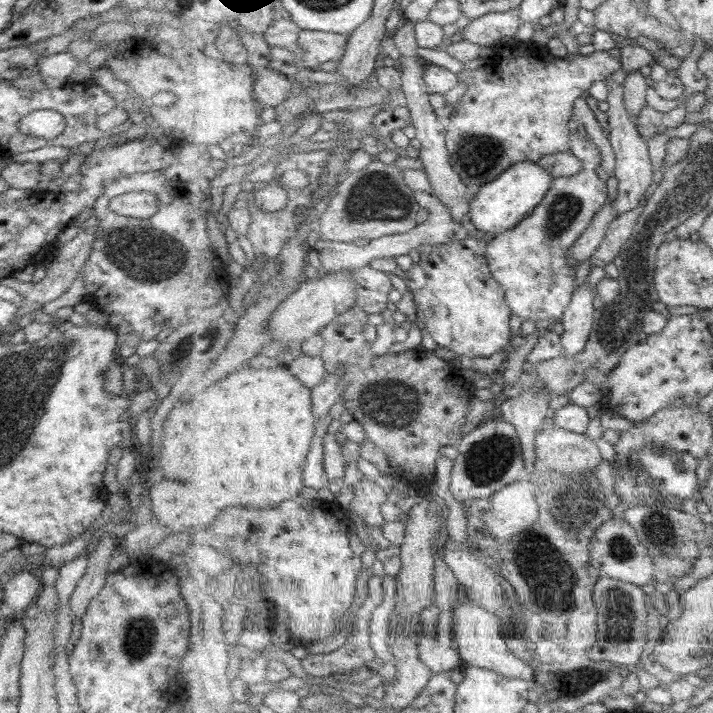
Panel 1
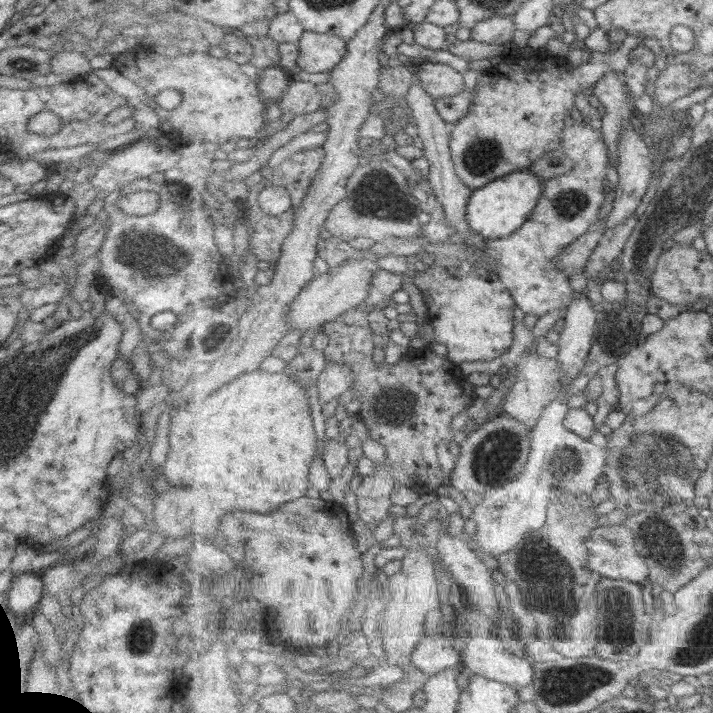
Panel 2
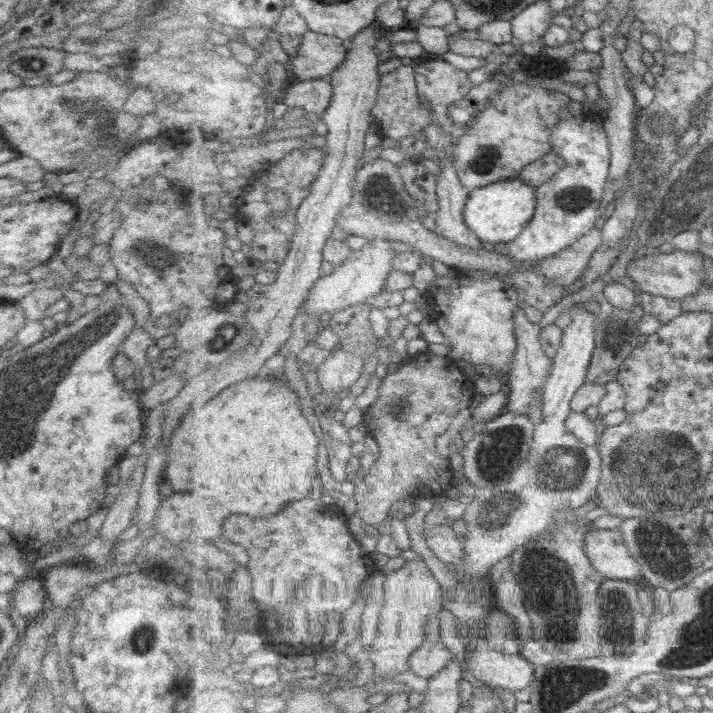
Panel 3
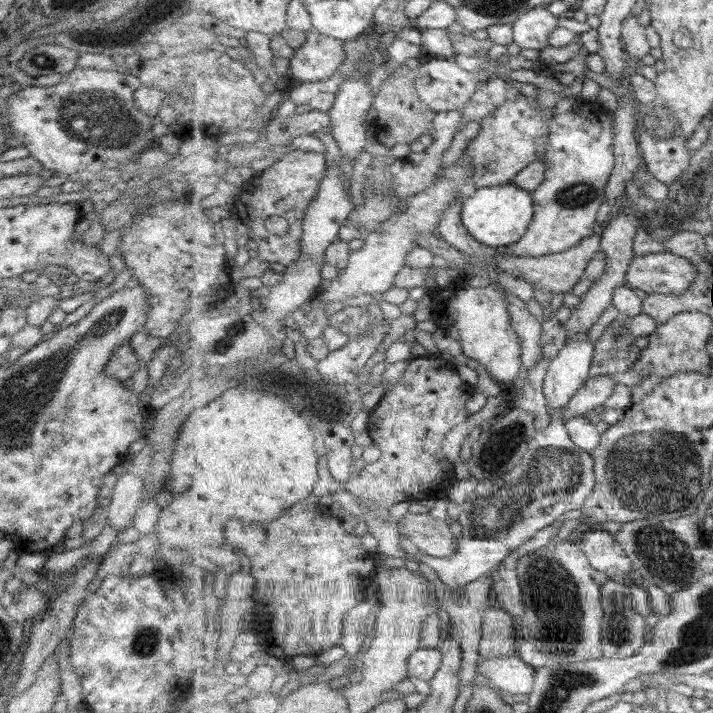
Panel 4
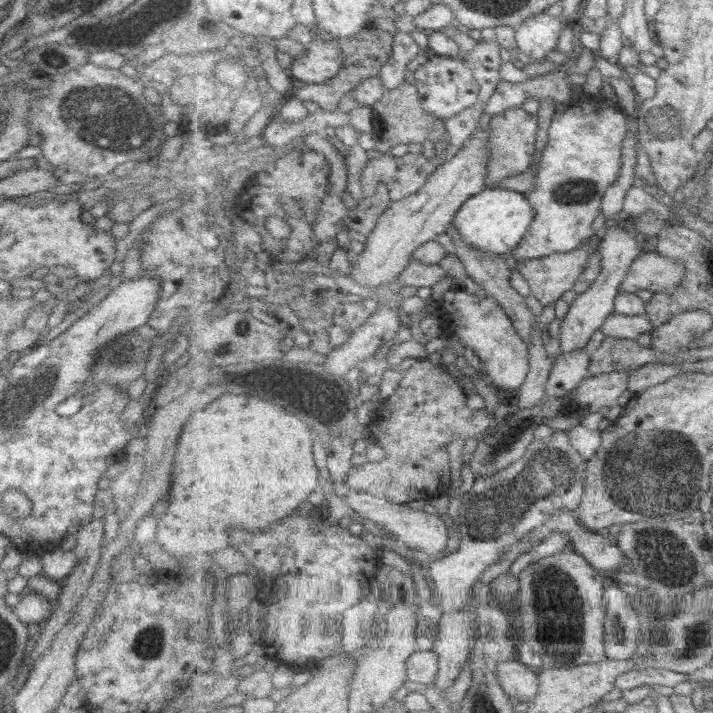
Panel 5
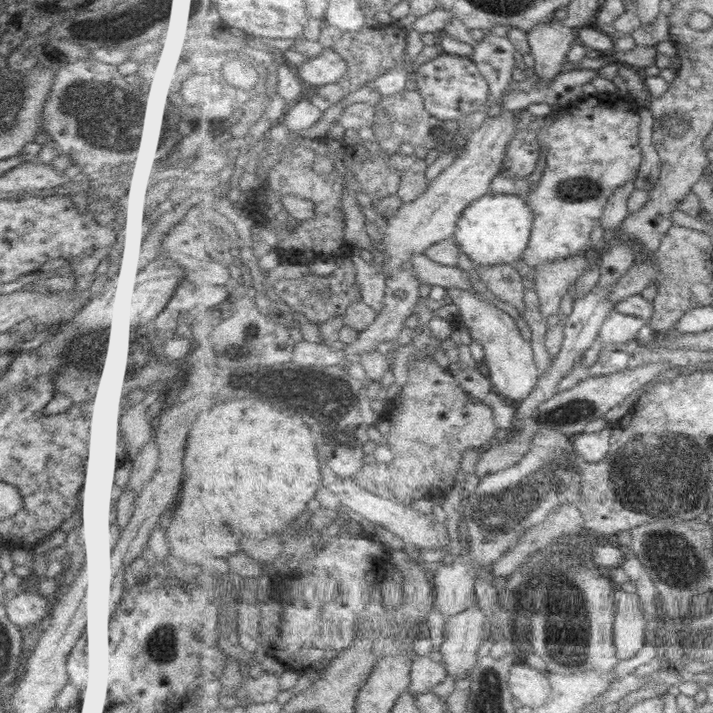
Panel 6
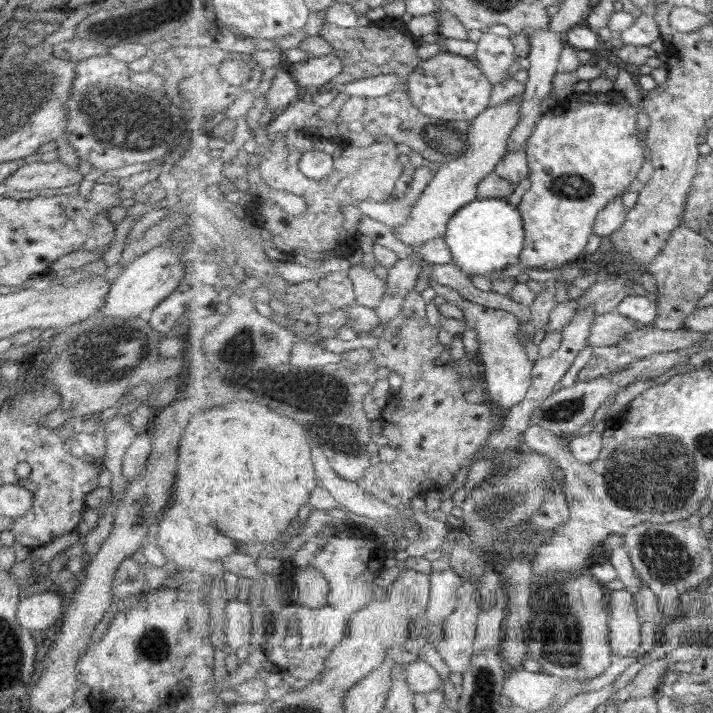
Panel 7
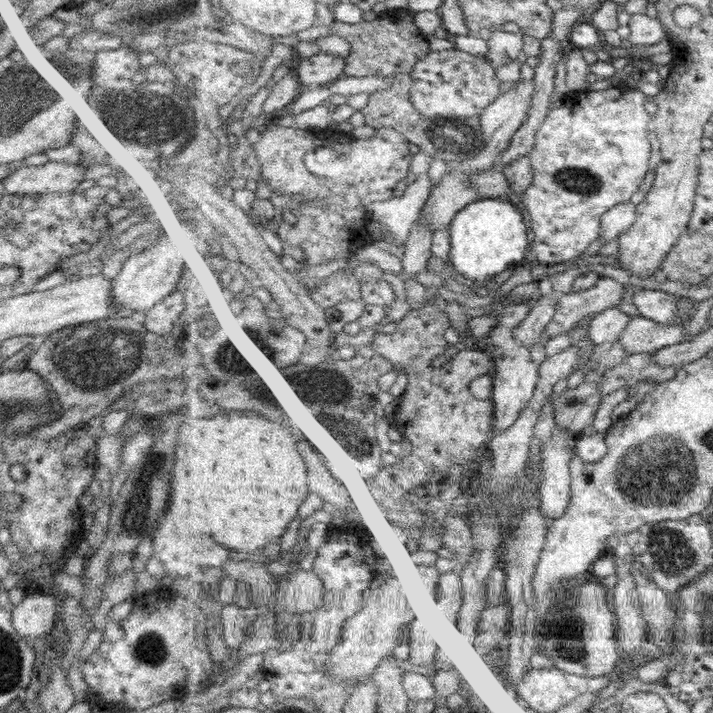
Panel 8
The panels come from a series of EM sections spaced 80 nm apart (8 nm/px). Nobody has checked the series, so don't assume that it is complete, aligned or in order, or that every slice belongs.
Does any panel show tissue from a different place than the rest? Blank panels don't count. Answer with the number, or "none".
none

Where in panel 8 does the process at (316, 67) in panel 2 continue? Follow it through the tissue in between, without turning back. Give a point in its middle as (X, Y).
(323, 70)

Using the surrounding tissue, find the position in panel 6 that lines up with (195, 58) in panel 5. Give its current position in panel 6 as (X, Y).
(203, 59)

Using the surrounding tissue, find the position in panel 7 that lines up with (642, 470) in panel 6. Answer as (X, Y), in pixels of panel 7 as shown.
(633, 469)

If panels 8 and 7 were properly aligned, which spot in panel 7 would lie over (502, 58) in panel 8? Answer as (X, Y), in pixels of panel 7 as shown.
(497, 61)

